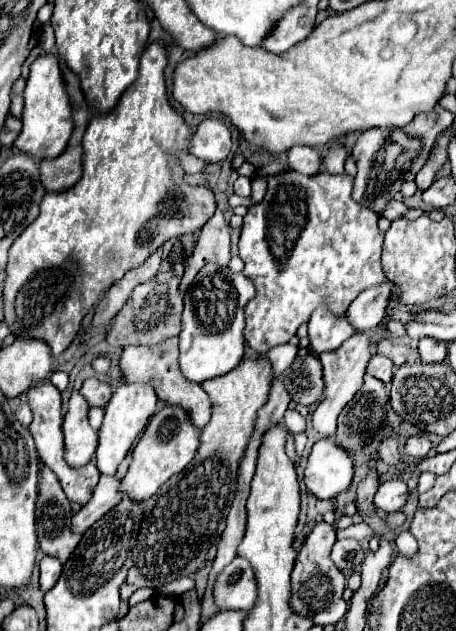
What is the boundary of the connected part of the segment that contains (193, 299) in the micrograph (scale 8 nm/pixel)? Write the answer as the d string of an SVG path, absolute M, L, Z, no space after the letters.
M205 265L193 285L185 293L183 331L179 335L179 365L189 381L203 383L207 379L229 373L243 359L243 307L255 295L255 285L243 273L237 273L221 265Z

